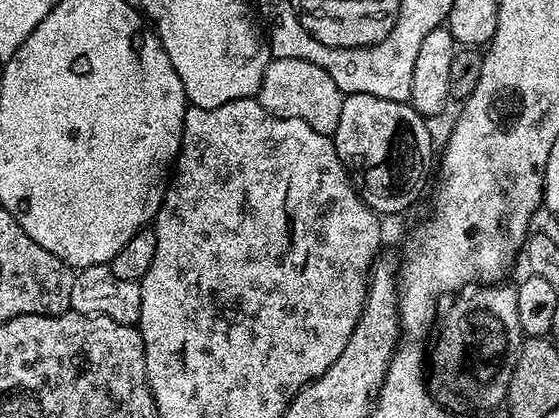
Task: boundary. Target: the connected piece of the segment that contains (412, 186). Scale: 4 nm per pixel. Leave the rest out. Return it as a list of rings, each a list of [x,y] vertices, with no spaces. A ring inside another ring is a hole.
[[[361,92],[345,95],[342,114],[338,117],[338,130],[334,134],[336,153],[362,202],[366,202],[366,206],[373,212],[404,212],[419,198],[420,191],[428,180],[428,163],[431,160],[433,163],[434,160],[432,132],[428,129],[428,124],[429,121],[411,103],[394,102],[390,98],[378,98],[374,94]]]

